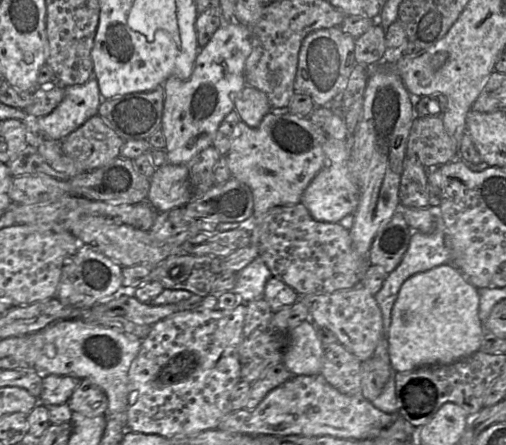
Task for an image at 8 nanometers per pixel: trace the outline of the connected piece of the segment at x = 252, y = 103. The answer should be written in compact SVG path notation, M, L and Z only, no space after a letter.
M246 85L236 97L235 111L242 122L256 128L272 108L264 92Z

